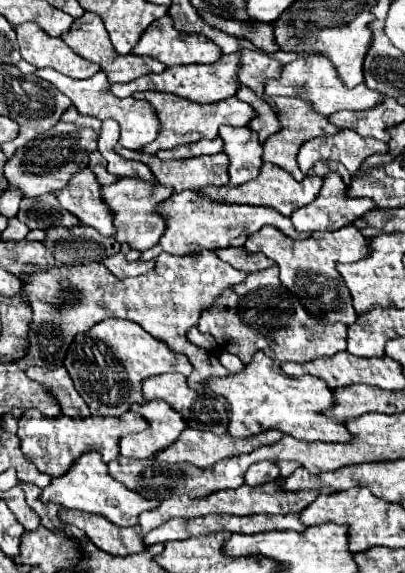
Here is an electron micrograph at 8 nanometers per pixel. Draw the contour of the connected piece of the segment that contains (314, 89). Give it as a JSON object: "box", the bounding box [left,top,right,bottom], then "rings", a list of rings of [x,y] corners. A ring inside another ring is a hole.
{"box":[264,55,384,115],"rings":[[[310,55],[310,57],[300,57],[294,63],[288,63],[282,67],[282,75],[280,79],[272,79],[266,83],[266,91],[264,95],[274,97],[274,95],[286,95],[286,97],[300,97],[300,99],[308,99],[312,101],[314,109],[322,115],[334,115],[338,111],[366,111],[370,107],[376,107],[378,103],[382,103],[384,95],[380,95],[378,91],[368,89],[364,83],[356,85],[354,89],[344,87],[344,83],[340,83],[340,77],[336,75],[336,69],[332,67],[330,59],[324,59],[322,55]]]}

